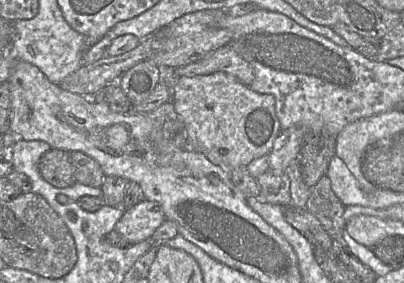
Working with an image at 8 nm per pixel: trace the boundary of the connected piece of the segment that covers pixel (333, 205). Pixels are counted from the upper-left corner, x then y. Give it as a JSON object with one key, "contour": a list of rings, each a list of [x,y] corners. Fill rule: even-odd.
{"contour":[[[327,176],[321,177],[318,183],[311,188],[305,209],[319,220],[332,239],[344,240],[345,206],[333,192],[331,181]]]}

